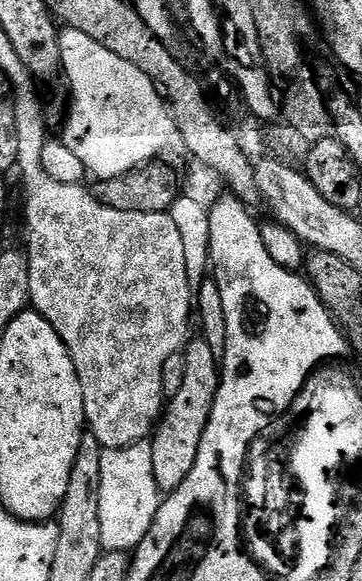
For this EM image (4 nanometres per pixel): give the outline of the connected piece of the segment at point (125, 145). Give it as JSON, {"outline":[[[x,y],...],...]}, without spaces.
{"outline":[[[63,27],[59,33],[59,44],[61,45],[61,61],[63,62],[61,71],[71,82],[71,108],[67,111],[67,124],[63,127],[63,135],[61,141],[74,153],[81,162],[83,162],[84,172],[96,175],[100,181],[108,181],[113,178],[121,178],[122,175],[129,174],[136,168],[144,167],[149,163],[162,160],[163,155],[171,155],[175,150],[183,147],[183,138],[175,124],[175,118],[171,116],[171,111],[167,108],[167,104],[162,95],[159,93],[158,87],[149,77],[145,77],[145,73],[141,73],[141,69],[137,69],[137,65],[133,65],[133,61],[125,61],[125,57],[117,57],[117,53],[109,53],[109,49],[105,49],[105,45],[97,45],[97,41],[93,41],[93,37],[85,37],[85,33],[81,33],[72,27]]]}

